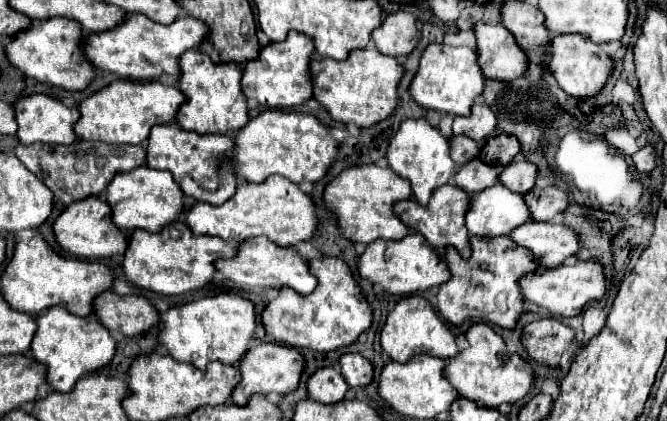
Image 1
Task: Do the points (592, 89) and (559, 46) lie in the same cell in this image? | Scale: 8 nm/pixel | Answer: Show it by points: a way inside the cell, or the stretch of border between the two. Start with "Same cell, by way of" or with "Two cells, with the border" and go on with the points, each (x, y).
Same cell, by way of (584, 70)

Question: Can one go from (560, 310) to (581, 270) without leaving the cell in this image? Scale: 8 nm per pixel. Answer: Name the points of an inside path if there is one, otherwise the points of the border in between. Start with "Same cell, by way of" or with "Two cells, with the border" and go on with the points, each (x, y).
Same cell, by way of (570, 284)

